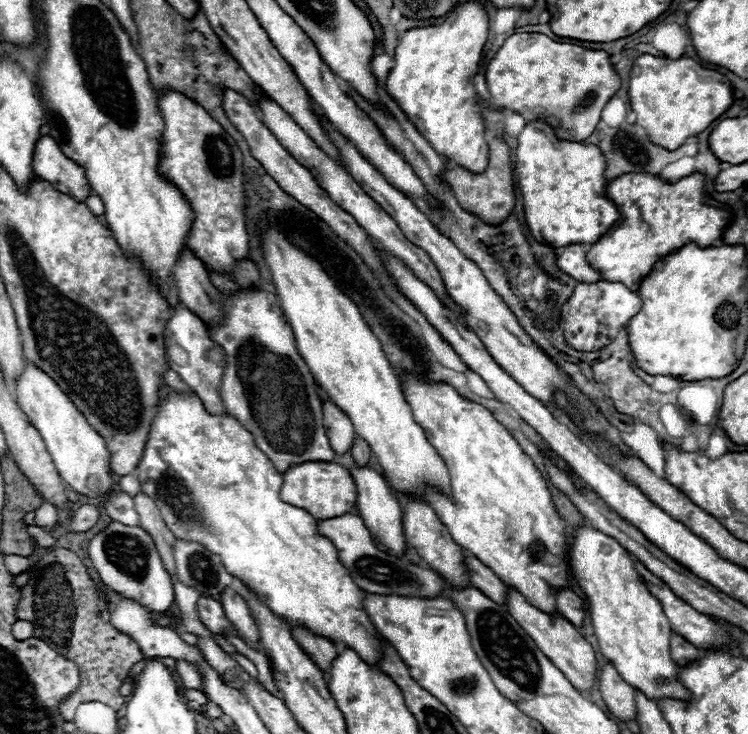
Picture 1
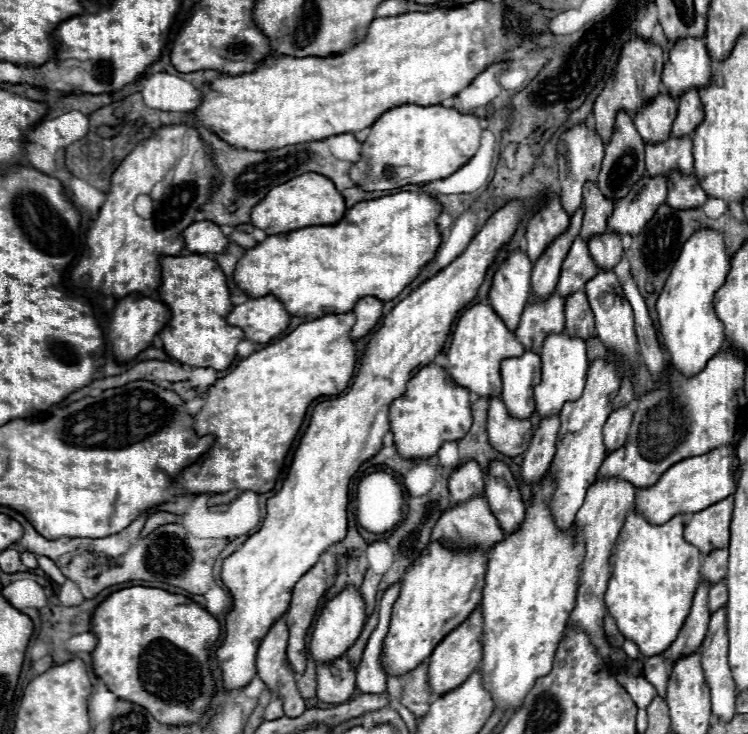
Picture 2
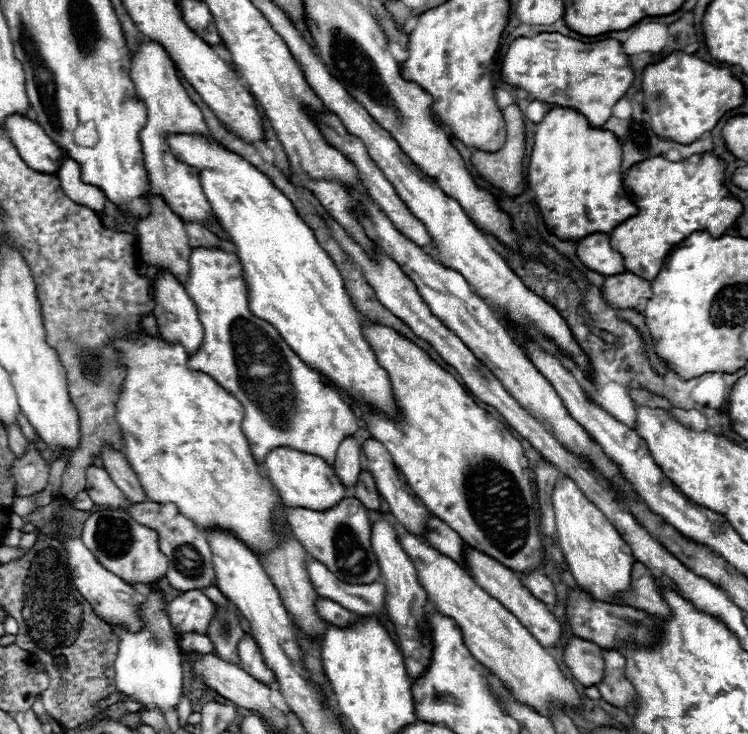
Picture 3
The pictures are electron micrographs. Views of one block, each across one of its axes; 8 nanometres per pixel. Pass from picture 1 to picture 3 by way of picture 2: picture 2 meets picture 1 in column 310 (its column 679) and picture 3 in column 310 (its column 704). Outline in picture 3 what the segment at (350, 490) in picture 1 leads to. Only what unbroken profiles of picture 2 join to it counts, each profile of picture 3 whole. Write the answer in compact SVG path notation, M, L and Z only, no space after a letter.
M278 446L268 452L264 458L264 472L270 478L272 486L278 490L286 506L302 506L302 508L332 508L336 500L346 496L346 488L336 478L332 466L328 466L320 456L294 450L290 446Z

